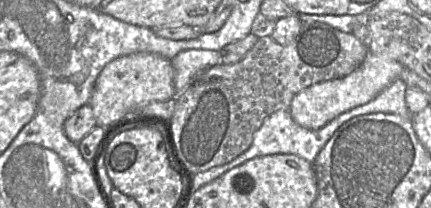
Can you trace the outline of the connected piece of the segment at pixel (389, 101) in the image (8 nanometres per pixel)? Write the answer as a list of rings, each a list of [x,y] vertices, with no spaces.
[[[401,79],[395,80],[368,103],[338,115],[337,118],[340,118],[339,123],[350,119],[352,116],[370,113],[391,113],[409,118],[412,121],[412,114],[405,101],[406,89],[407,85]]]

